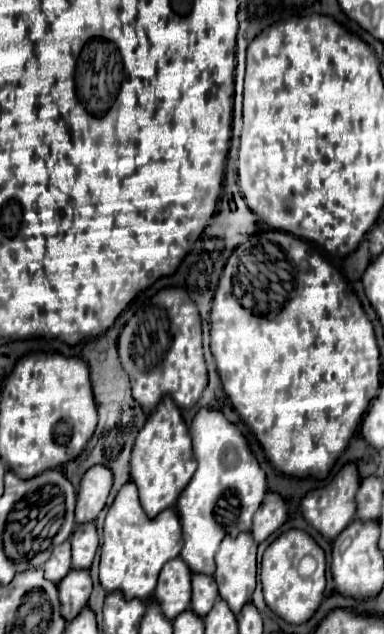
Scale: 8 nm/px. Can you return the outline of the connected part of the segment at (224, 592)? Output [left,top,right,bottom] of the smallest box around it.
[214,533,256,615]

